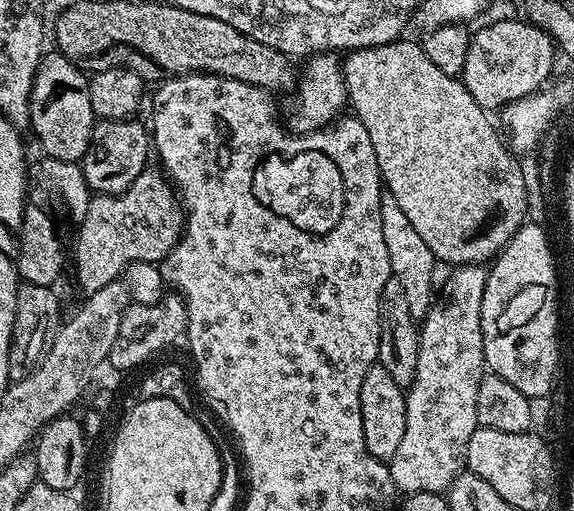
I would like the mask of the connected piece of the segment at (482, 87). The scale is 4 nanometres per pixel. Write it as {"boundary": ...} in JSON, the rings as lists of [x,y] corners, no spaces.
{"boundary":[[[518,20],[518,22],[495,22],[492,26],[483,26],[471,38],[471,43],[466,43],[463,50],[463,73],[461,81],[463,87],[477,100],[477,104],[488,112],[498,111],[508,106],[518,98],[524,98],[527,94],[534,94],[548,81],[551,74],[551,65],[557,57],[557,46],[553,39],[539,26],[532,26],[531,23]]]}

